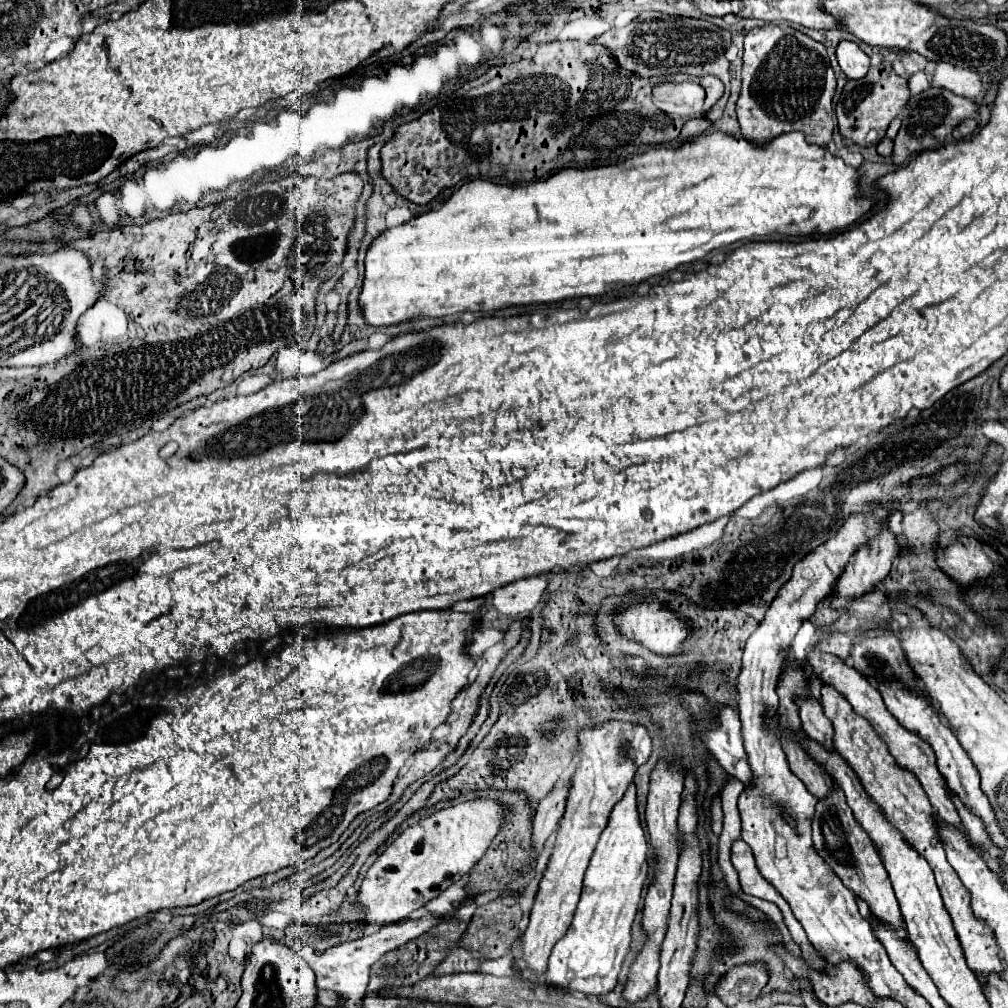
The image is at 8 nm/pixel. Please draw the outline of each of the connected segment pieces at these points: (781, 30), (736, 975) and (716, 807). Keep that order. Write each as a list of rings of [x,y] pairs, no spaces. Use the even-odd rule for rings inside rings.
[[[778,23],[756,27],[744,35],[744,67],[742,67],[742,93],[736,103],[736,115],[742,129],[742,137],[754,145],[766,145],[780,133],[802,131],[810,145],[826,147],[836,127],[833,107],[836,77],[830,67],[826,47],[808,35]],[[772,111],[780,111],[776,117]]]
[[[764,961],[744,963],[732,967],[728,973],[724,973],[712,993],[728,1007],[732,1007],[738,1001],[754,1001],[758,999],[760,991],[768,985],[770,969]]]
[[[720,795],[714,797],[712,805],[710,805],[710,827],[714,835],[722,833],[722,825],[724,825],[724,813],[722,813],[722,801]]]

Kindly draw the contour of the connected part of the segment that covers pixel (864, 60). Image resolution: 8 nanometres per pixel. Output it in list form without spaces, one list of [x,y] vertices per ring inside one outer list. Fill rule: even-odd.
[[[840,41],[836,49],[836,57],[840,69],[848,79],[858,79],[868,73],[870,57],[854,41]]]

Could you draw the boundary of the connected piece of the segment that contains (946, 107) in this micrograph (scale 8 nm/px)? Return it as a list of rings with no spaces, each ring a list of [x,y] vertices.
[[[930,87],[910,99],[910,103],[904,107],[900,119],[902,127],[894,139],[894,155],[892,161],[896,165],[902,165],[906,159],[910,159],[912,153],[924,151],[924,149],[936,149],[944,145],[944,137],[950,135],[964,119],[970,119],[978,113],[978,105],[966,97],[958,97],[948,89],[942,87]]]

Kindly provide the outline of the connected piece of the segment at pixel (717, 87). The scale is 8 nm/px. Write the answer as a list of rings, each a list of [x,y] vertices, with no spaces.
[[[700,77],[698,83],[702,83],[702,87],[706,89],[706,99],[718,99],[724,93],[724,85],[716,77]]]

